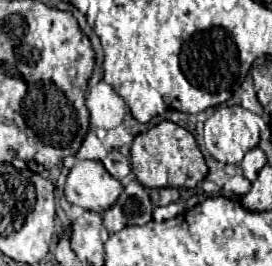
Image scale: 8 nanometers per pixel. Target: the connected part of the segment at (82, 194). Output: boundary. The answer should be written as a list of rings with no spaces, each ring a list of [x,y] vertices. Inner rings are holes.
[[[97,160],[77,162],[65,182],[65,198],[75,206],[93,212],[105,212],[111,208],[121,192],[121,182],[115,180]]]

